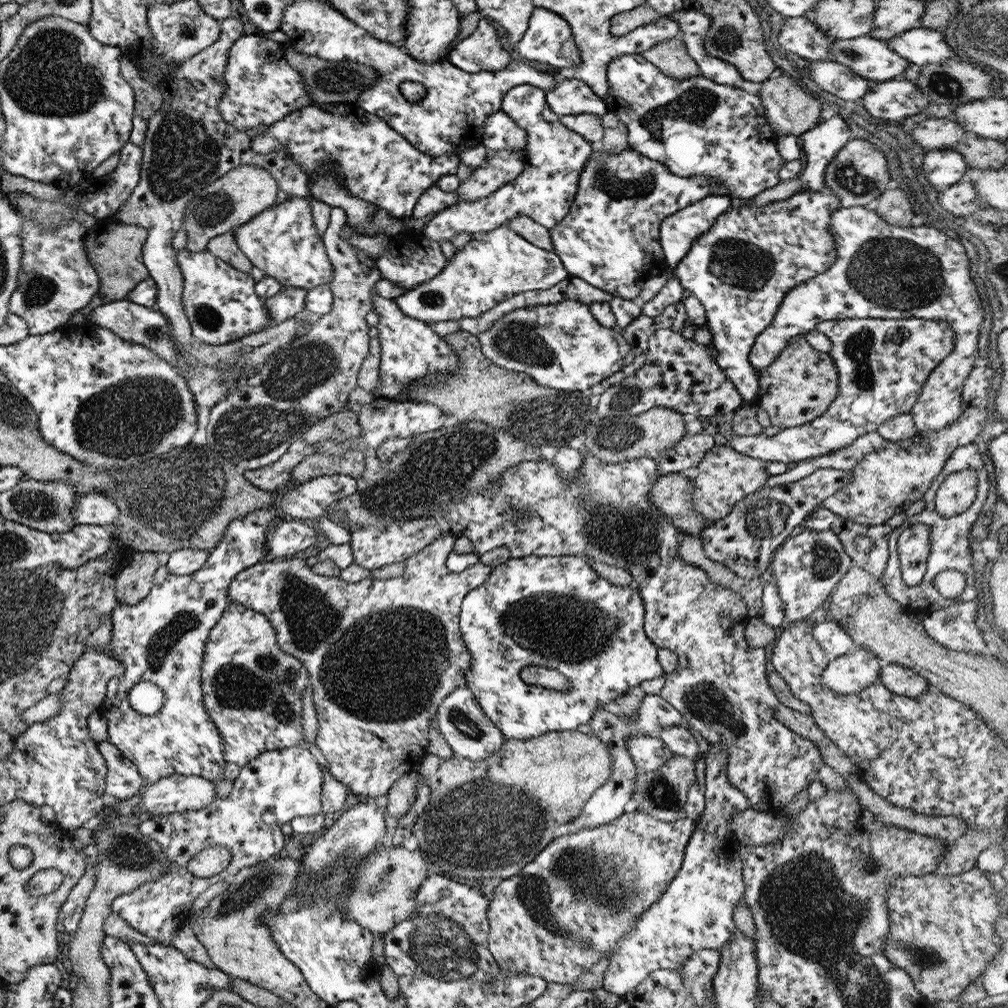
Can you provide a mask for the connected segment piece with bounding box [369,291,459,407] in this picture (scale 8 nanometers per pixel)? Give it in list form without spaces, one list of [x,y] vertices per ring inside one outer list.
[[[371,291],[371,296],[369,297],[373,302],[373,312],[379,317],[378,339],[381,343],[381,355],[382,360],[380,364],[380,375],[382,379],[380,380],[379,387],[376,393],[374,393],[374,405],[376,407],[382,407],[386,403],[392,403],[394,401],[412,401],[410,400],[410,390],[408,387],[412,385],[412,381],[416,379],[425,380],[428,374],[440,372],[441,374],[457,374],[457,369],[459,368],[459,361],[457,360],[456,352],[452,346],[448,346],[443,342],[443,338],[434,333],[430,324],[421,322],[421,320],[416,320],[405,316],[395,304],[392,299],[384,299],[377,296],[376,291]]]

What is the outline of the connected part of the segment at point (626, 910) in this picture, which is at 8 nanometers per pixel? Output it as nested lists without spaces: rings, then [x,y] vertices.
[[[626,810],[619,818],[613,822],[595,827],[594,829],[584,829],[566,834],[561,838],[554,839],[549,846],[535,857],[533,862],[528,863],[516,876],[507,879],[501,879],[496,882],[494,898],[490,901],[487,911],[487,920],[489,921],[489,951],[502,973],[522,973],[534,975],[543,978],[548,982],[558,982],[558,984],[573,984],[574,981],[586,970],[590,970],[596,963],[603,958],[610,960],[612,954],[618,951],[618,939],[626,933],[630,933],[636,920],[640,918],[643,912],[660,899],[666,887],[676,878],[676,873],[682,866],[685,849],[691,840],[692,833],[696,828],[696,822],[689,817],[686,819],[676,820],[672,823],[661,822],[652,819],[649,815],[644,815],[639,811]]]

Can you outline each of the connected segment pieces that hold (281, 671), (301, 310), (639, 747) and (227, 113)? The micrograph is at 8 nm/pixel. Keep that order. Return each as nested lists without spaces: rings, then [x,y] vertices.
[[[230,603],[222,617],[220,617],[218,623],[210,630],[208,641],[206,641],[206,646],[204,647],[201,674],[204,707],[206,707],[208,715],[212,717],[212,721],[216,723],[218,731],[220,731],[220,737],[222,737],[222,745],[224,745],[224,776],[226,780],[232,781],[236,779],[238,773],[240,773],[240,769],[263,752],[282,750],[298,745],[306,746],[306,742],[302,740],[302,733],[304,733],[304,730],[302,730],[302,693],[304,693],[304,689],[310,684],[309,678],[310,676],[306,667],[297,658],[285,653],[283,649],[280,648],[280,645],[277,643],[276,629],[272,626],[272,623],[264,613],[256,612],[253,608],[246,608],[240,603],[236,603],[235,605]]]
[[[284,285],[275,296],[264,300],[271,316],[271,324],[278,325],[286,319],[307,314],[306,293],[307,290],[304,288]]]
[[[632,735],[626,739],[626,748],[640,772],[656,772],[672,757],[660,736]]]
[[[260,31],[243,34],[230,47],[224,80],[226,88],[218,101],[222,120],[244,132],[256,126],[270,126],[290,112],[316,104],[308,93],[304,77],[284,55],[284,45],[264,37]]]

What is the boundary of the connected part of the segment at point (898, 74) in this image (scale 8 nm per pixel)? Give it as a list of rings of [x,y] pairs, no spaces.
[[[868,35],[848,40],[833,39],[827,59],[844,64],[854,74],[872,80],[872,83],[902,78],[910,63],[896,54],[886,40]]]

